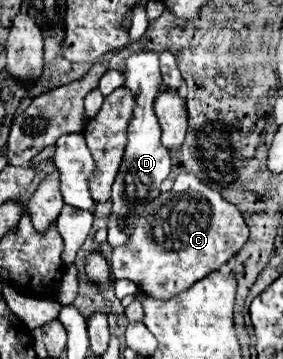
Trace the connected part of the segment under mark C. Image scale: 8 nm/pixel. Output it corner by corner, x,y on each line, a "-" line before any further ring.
180,173
170,191
162,193
152,203
148,203
144,211
140,211
136,227
128,231
128,243
124,247
114,249
110,259
112,273
116,279
130,279
132,283
138,285
142,293
150,297
170,299
186,291
206,275
218,271
224,263
228,263
230,257
236,255
248,241
248,235
250,235
248,225
244,223
242,213
232,203
226,203
226,199
222,199
220,193
200,183
194,175

